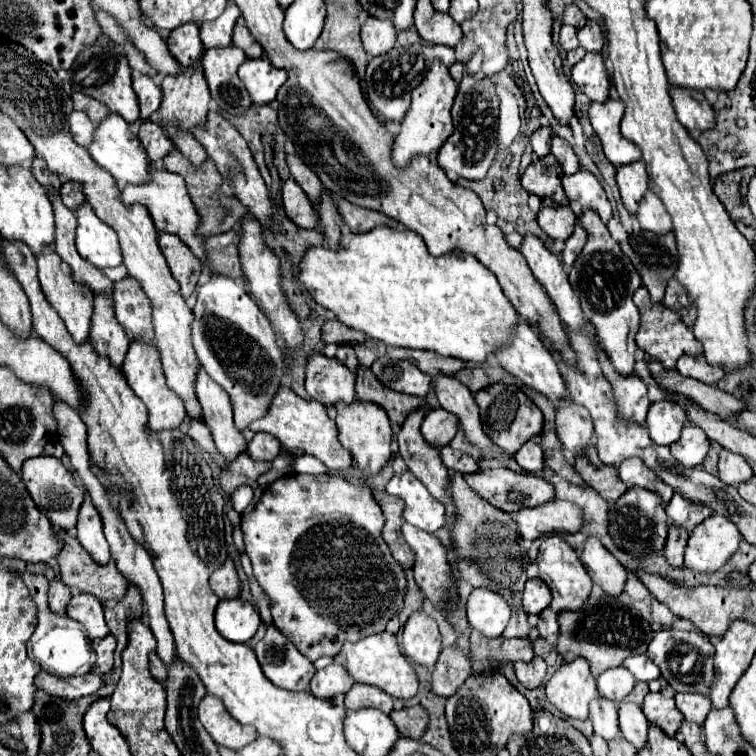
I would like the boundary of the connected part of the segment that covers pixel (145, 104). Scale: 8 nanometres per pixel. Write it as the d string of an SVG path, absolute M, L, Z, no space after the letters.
M150 76L132 78L132 84L134 84L134 90L136 90L138 102L140 102L140 120L144 122L160 108L162 92L160 92L160 86L156 84L156 80L150 78Z

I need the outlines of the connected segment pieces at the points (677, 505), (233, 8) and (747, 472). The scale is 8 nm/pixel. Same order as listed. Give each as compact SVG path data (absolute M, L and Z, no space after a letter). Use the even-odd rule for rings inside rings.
M674 492L672 500L666 506L666 514L668 514L668 522L670 524L678 524L684 526L688 532L692 532L692 528L706 520L708 516L712 516L712 508L706 508L704 504L696 504L684 496L680 496L680 492Z
M228 2L226 10L212 22L200 24L200 38L204 48L220 48L232 44L232 28L236 18L240 16L240 8L234 2Z
M722 448L720 462L718 462L718 476L728 486L738 486L740 482L746 482L752 478L752 468L740 454L734 454L734 452L728 452L726 448Z

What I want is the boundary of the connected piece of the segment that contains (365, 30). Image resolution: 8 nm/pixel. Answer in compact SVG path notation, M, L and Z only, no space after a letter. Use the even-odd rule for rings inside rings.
M368 16L366 24L362 26L362 44L370 56L380 56L394 48L396 42L396 28L392 20L374 20Z

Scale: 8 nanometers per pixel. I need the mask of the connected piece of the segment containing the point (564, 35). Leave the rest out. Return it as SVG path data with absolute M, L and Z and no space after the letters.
M566 24L562 26L562 30L560 30L560 46L562 46L566 52L580 46L580 42L578 42L578 38L576 38L576 28L574 28L574 26L566 26Z

